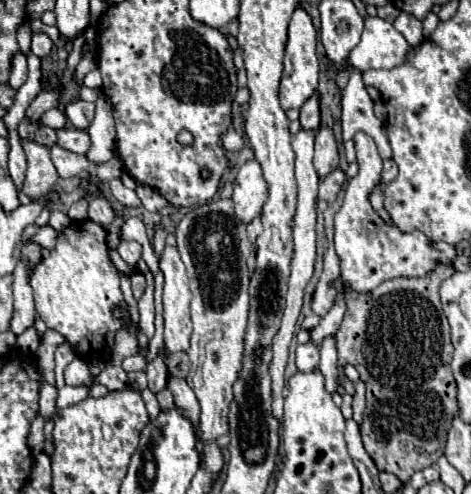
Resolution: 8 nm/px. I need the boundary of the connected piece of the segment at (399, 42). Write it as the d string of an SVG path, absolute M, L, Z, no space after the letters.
M368 17L364 21L362 39L350 51L348 59L352 67L360 71L394 69L406 61L410 49L412 45L404 39L400 31L394 29L390 21L384 21L380 17Z

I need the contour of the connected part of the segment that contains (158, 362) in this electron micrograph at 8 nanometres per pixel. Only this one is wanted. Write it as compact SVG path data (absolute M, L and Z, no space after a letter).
M158 353L148 365L146 365L146 375L148 375L148 387L158 393L166 385L166 353Z

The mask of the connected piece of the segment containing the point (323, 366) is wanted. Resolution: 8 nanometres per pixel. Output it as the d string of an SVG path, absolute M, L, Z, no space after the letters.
M330 335L322 341L322 359L320 359L320 371L326 377L326 387L330 393L338 387L338 365L336 365L336 337Z

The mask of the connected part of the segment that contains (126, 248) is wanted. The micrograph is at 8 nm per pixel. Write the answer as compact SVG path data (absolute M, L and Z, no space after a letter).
M126 241L126 243L120 243L120 245L118 245L118 253L122 255L122 259L124 259L130 267L136 267L138 259L142 257L142 247L140 247L140 243L136 243L136 241Z

